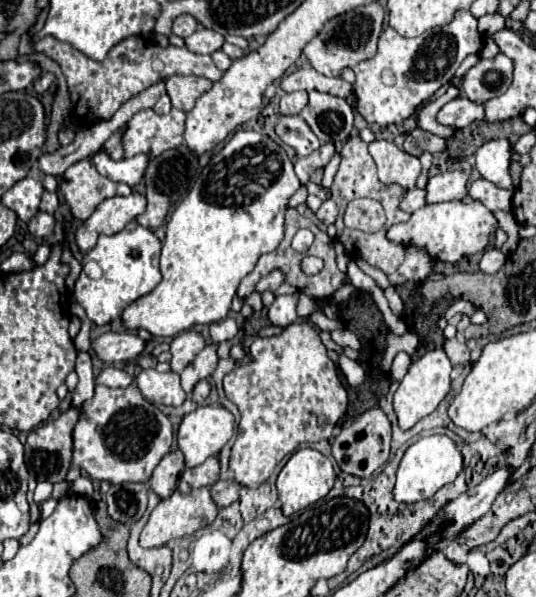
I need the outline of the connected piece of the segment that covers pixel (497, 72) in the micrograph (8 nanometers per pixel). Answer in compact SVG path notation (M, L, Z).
M496 54L490 60L480 60L466 72L462 92L472 102L488 102L508 90L512 84L512 72L512 60L504 54Z

